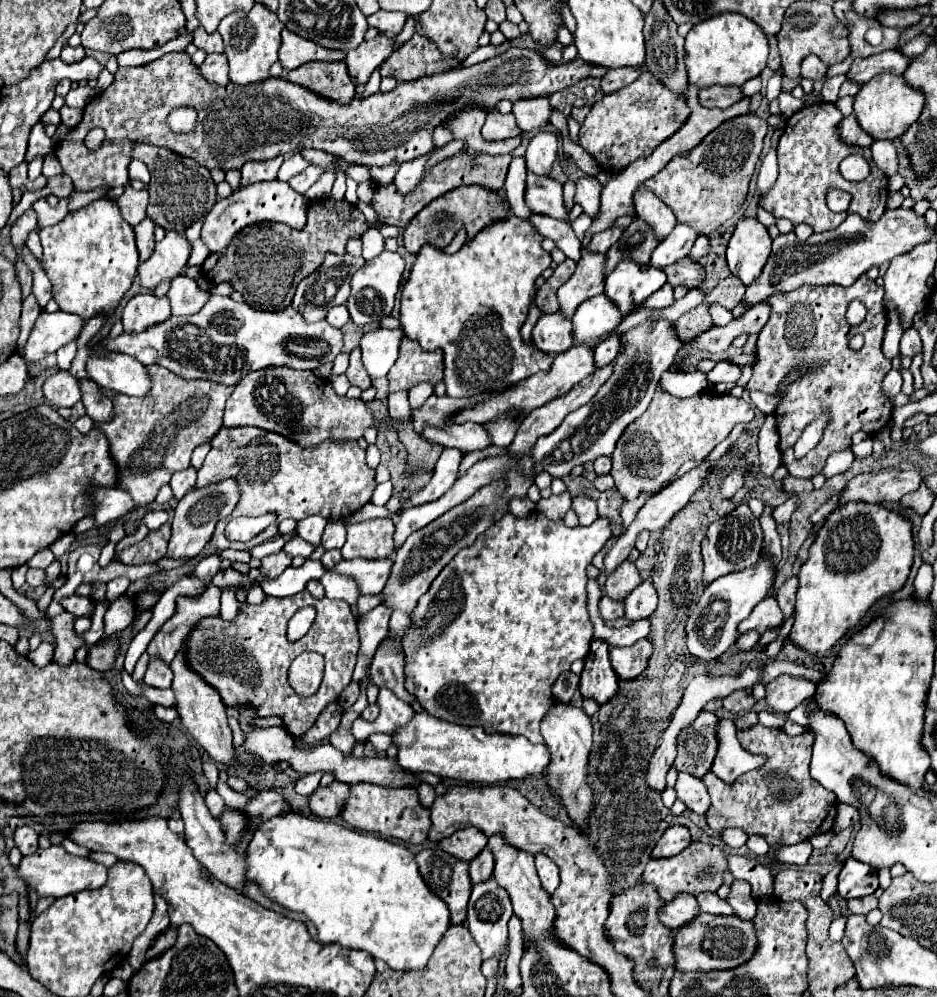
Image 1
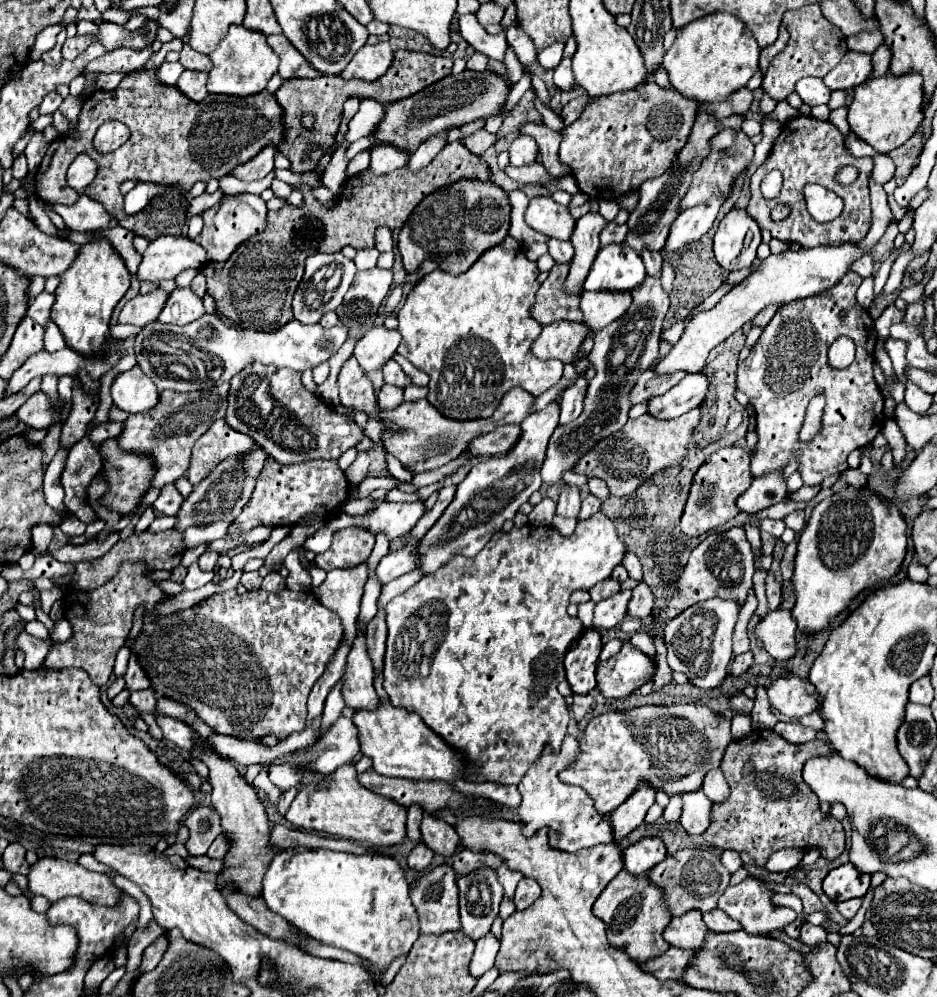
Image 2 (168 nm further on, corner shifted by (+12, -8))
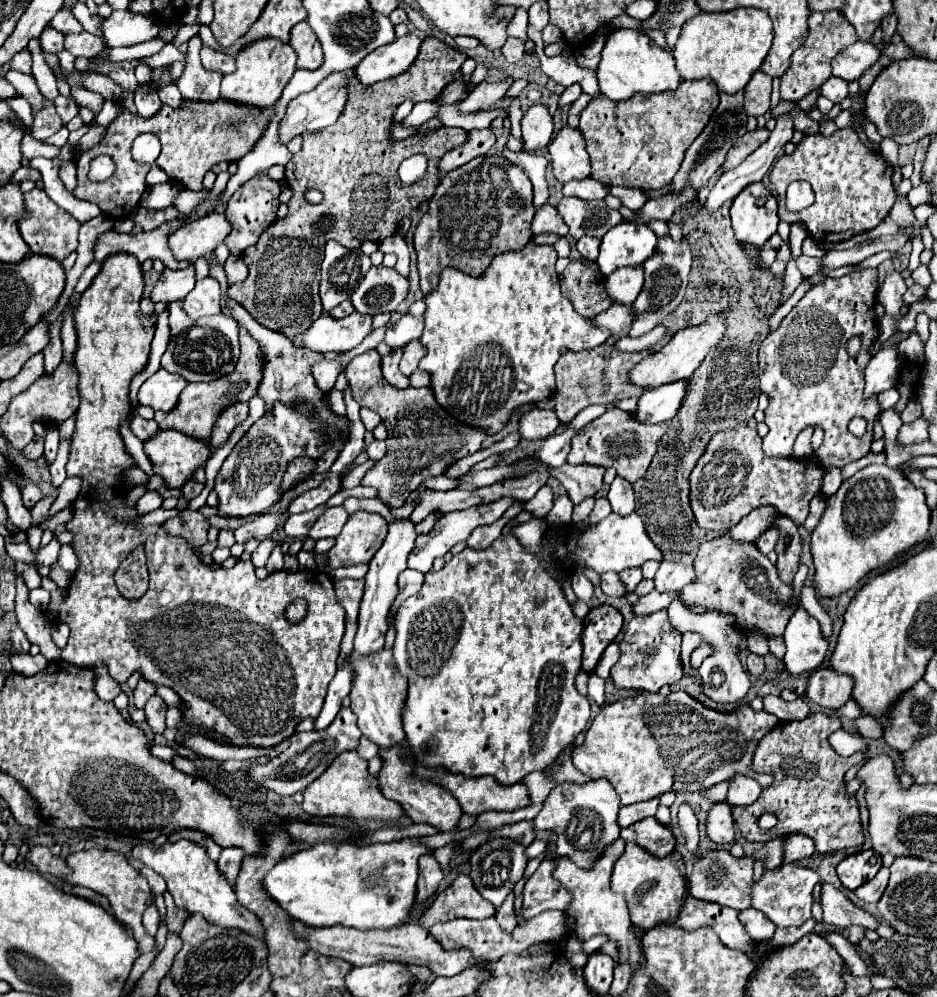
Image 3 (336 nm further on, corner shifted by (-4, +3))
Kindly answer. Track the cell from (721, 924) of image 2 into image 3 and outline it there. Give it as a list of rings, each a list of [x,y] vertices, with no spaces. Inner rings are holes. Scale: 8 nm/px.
[[[752,907],[740,911],[740,921],[748,929],[748,935],[752,939],[756,939],[756,941],[764,941],[766,943],[766,941],[772,939],[774,931],[776,931],[774,923],[764,913],[760,913],[760,911],[752,909]]]

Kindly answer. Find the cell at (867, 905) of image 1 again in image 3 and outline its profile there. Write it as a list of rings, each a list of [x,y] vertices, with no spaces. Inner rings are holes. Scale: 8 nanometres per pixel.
[[[882,867],[872,881],[864,883],[862,887],[858,887],[854,891],[856,897],[862,899],[864,903],[878,903],[880,897],[882,897],[882,893],[884,893],[884,889],[886,889],[886,885],[888,885],[888,875],[890,875],[888,867]]]

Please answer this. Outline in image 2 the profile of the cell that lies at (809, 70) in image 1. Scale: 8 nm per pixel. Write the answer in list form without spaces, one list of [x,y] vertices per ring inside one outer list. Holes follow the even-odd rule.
[[[804,78],[796,84],[796,92],[802,98],[804,104],[808,106],[818,106],[818,104],[828,104],[830,100],[830,90],[824,88],[820,78]]]

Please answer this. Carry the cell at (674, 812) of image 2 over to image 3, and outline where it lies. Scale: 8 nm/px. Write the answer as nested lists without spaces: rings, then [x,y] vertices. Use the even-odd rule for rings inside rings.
[[[728,781],[718,783],[716,787],[710,787],[708,791],[702,791],[702,795],[710,801],[724,801],[726,799],[726,791],[728,791]]]

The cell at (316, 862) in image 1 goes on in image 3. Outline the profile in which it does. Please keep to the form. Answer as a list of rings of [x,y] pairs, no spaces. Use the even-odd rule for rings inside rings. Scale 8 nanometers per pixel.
[[[418,839],[374,845],[320,843],[284,855],[264,879],[264,889],[290,917],[312,927],[342,923],[360,931],[394,929],[410,919],[416,903],[418,857],[426,851],[430,849]]]

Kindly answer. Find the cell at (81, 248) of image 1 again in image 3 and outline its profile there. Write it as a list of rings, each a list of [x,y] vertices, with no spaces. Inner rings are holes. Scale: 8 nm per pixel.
[[[116,253],[116,257],[102,261],[100,273],[82,293],[74,311],[78,333],[74,365],[80,375],[80,407],[76,413],[76,429],[72,435],[66,471],[68,475],[82,477],[84,483],[74,501],[74,517],[68,521],[68,529],[76,535],[72,547],[80,565],[58,611],[58,621],[70,627],[70,637],[60,657],[78,667],[104,663],[110,677],[118,683],[124,683],[134,671],[140,671],[144,679],[156,685],[172,687],[180,695],[186,705],[182,711],[182,725],[194,723],[200,727],[202,723],[204,727],[230,739],[234,745],[272,747],[290,737],[302,719],[318,717],[328,683],[336,673],[336,657],[346,625],[344,609],[340,609],[336,601],[334,583],[328,573],[316,569],[294,573],[276,571],[266,579],[258,579],[254,575],[252,561],[238,561],[232,569],[212,571],[184,539],[164,533],[160,525],[144,529],[124,527],[124,523],[138,517],[138,511],[124,505],[120,475],[126,467],[134,465],[134,459],[126,453],[118,429],[130,415],[130,379],[134,373],[144,369],[156,327],[156,319],[148,319],[140,311],[142,291],[144,273],[136,257]],[[140,543],[144,543],[150,585],[146,595],[140,599],[126,599],[116,587],[114,571]],[[296,599],[306,599],[308,611],[302,621],[292,623],[286,619],[286,609]]]

